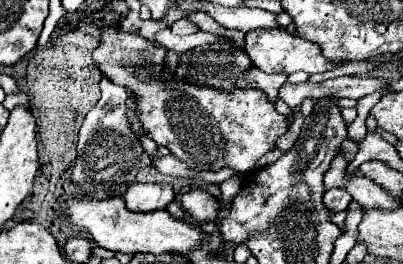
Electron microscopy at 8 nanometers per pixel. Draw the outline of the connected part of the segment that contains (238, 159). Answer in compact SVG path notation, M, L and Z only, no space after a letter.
M115 27L101 35L101 45L93 53L101 73L137 95L137 113L145 133L157 145L167 147L179 161L187 163L189 169L219 171L231 167L239 173L247 171L287 133L287 117L275 111L263 91L239 89L225 93L175 81L173 75L161 77L163 59L165 49L161 45L139 35L119 33Z

